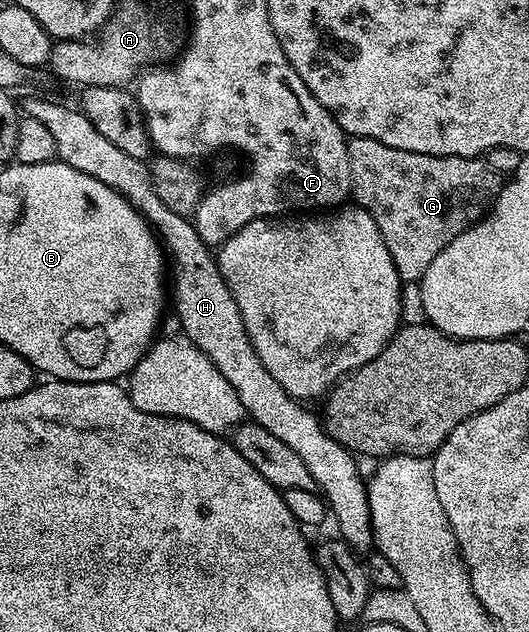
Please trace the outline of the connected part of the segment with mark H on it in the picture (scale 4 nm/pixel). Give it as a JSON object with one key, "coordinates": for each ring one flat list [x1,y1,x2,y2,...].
{"coordinates":[[30,97,26,102,21,102,20,109,25,116,36,119,40,123,44,123,44,127,48,127,48,132,56,143,57,160,68,163,68,167,76,167,76,171,84,171,84,175,92,175,92,179,100,179,100,183,108,183,108,187,112,187,120,195,124,195,128,199,128,203,132,203,134,210,142,214,142,218,156,230,159,238,165,241,166,237,167,242,165,241,165,244,168,249,168,244,170,244,170,249,174,252,174,293,172,289,174,309,172,309,172,313,173,316,180,319,182,333,189,341,196,343,196,347,200,347,200,351,204,351,204,355,208,355,208,359,212,359,216,371,220,371,220,375,224,375,224,379,228,379,228,383,232,383,236,395,240,395,240,403,245,416,253,424,264,427,264,431,272,431,272,435,276,435,276,439,288,443,288,447,292,447,292,451,296,451,296,455,300,455,304,467,308,467,308,471,316,479,318,489,332,514,333,520,334,517,338,520,337,536,355,551,371,548,374,545,374,528,372,527,372,515,370,514,368,491,366,490,368,481,365,476,362,478,362,473,358,470,359,458,349,449,345,449,334,437,331,437,326,432,323,422,319,418,317,421,306,410,309,408,297,397,288,395,288,391,284,391,284,387,280,387,280,383,276,383,276,379,272,379,268,367,264,367,264,363,260,363,260,355,256,355,256,347,252,347,252,339,244,327,240,307,236,307,236,299,232,295,232,291,228,291,228,283,224,283,224,279,220,275,217,256,212,252,211,246,206,245,204,239,200,239,193,220,190,217,176,214,160,199,159,195,156,195,156,188,150,178,149,164,140,159,132,159,132,155,120,151,120,147,116,147,116,143,104,139,104,135,100,135,100,131,96,131,96,127,92,127,92,123,82,113,81,108,74,106,73,109,70,105,60,105,58,102,48,101,44,97]]}

